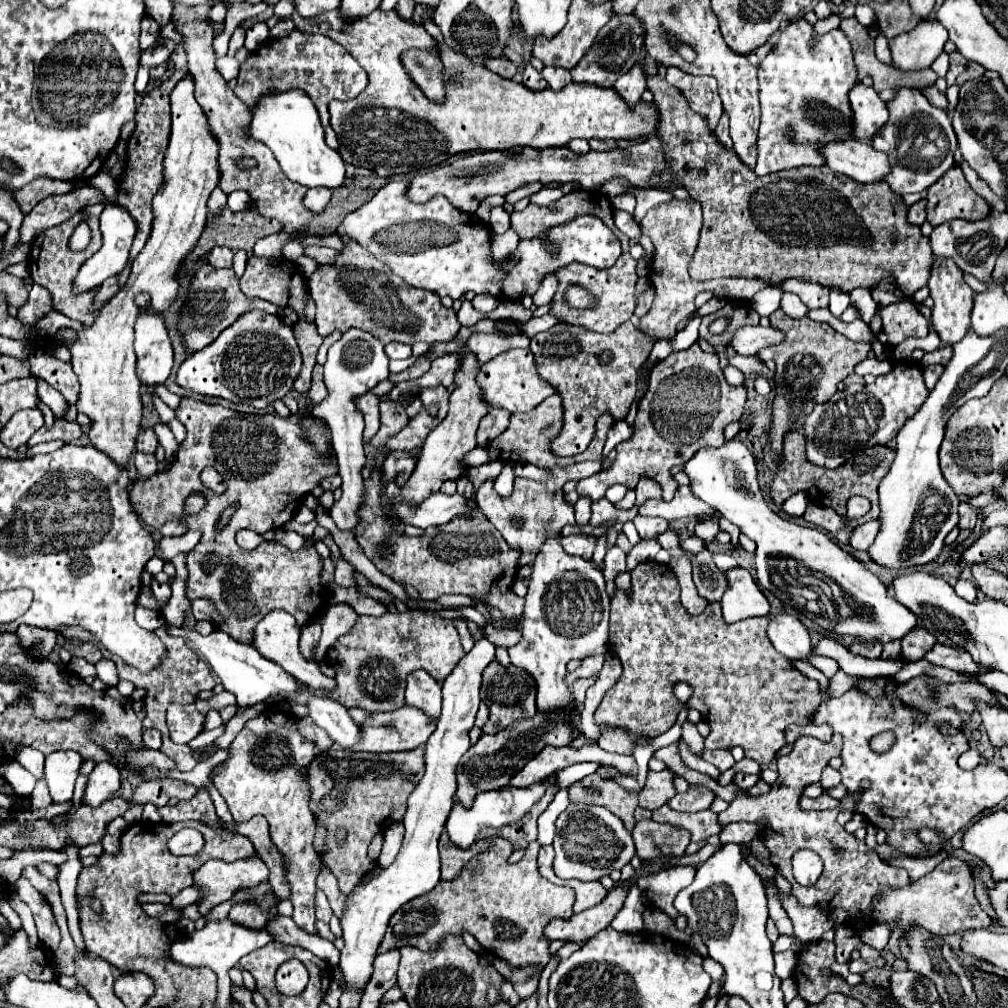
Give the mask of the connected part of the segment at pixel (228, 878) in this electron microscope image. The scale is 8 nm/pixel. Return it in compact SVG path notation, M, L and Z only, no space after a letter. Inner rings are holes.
M255 853L247 859L239 859L239 861L233 861L233 863L225 863L225 861L207 861L201 869L197 869L193 873L193 885L199 889L201 897L199 897L199 911L201 911L201 917L195 921L195 929L200 930L205 926L204 915L211 907L219 905L219 903L225 903L225 901L231 901L235 897L235 891L243 891L247 887L255 887L257 883L263 883L267 881L267 875L269 875L269 869L267 865L263 863L261 855Z

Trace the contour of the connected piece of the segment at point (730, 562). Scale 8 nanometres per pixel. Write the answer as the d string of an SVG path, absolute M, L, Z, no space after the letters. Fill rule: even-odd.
M717 554L713 562L717 565L719 569L722 571L729 570L731 568L737 567L737 561L736 558L732 555L728 554Z

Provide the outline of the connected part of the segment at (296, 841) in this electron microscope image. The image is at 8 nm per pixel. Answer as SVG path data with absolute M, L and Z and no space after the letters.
M267 707L255 719L249 719L235 741L229 745L229 757L217 767L213 785L225 797L235 823L263 815L269 823L271 843L283 857L285 879L291 889L293 921L307 933L315 933L315 879L321 859L311 847L315 837L315 815L309 809L309 787L305 771L315 759L315 743L303 739L295 727L297 719L281 707Z

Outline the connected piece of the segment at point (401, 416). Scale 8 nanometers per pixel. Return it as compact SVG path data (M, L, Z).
M383 401L381 403L381 429L379 433L373 437L371 445L373 447L381 447L381 441L389 435L395 435L403 425L407 425L409 417L403 409L393 407L393 401Z

